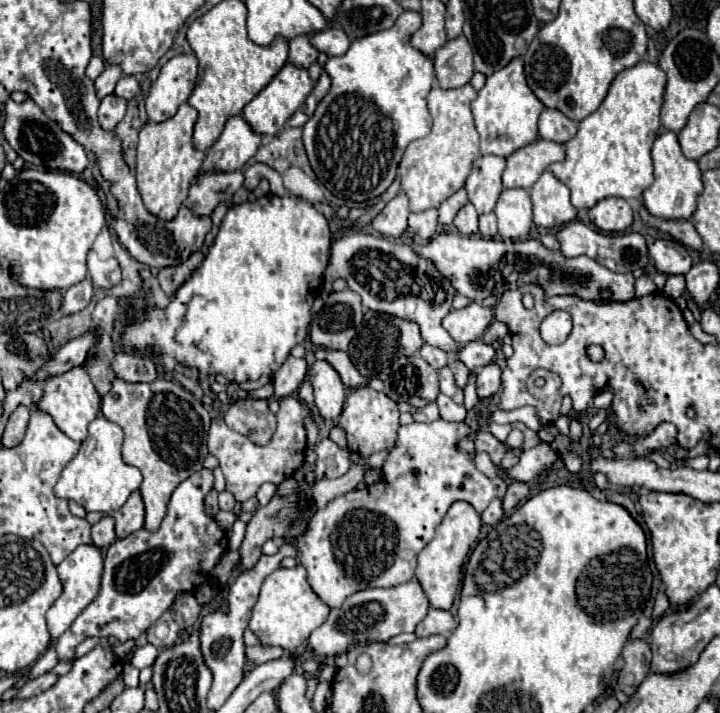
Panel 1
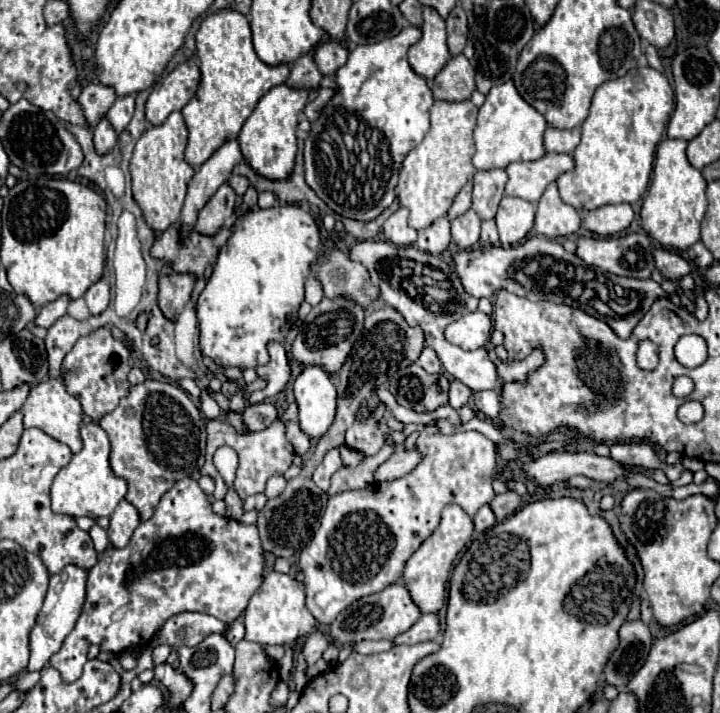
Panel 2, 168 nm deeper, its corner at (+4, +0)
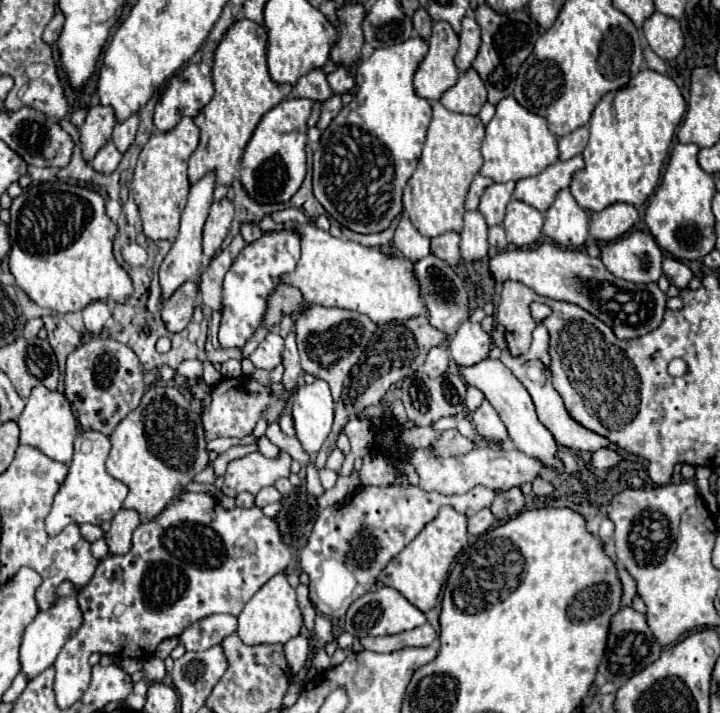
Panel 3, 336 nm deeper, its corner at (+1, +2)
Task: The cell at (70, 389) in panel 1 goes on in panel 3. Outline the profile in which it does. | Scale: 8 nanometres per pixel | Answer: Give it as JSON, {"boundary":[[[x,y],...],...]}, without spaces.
{"boundary":[[[43,385],[35,387],[31,391],[31,395],[27,397],[25,409],[19,415],[17,425],[21,429],[19,443],[39,449],[41,453],[51,457],[53,461],[59,461],[59,463],[69,463],[71,461],[71,457],[73,457],[73,439],[77,435],[77,419],[71,411],[71,403],[67,401],[67,397],[63,393],[49,391]]]}

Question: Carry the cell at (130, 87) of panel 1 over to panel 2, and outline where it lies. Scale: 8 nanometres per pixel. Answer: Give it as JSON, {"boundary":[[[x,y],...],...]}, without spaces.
{"boundary":[[[122,95],[114,101],[114,105],[110,107],[106,117],[112,123],[112,127],[116,129],[116,133],[120,133],[128,125],[132,113],[134,113],[134,95]]]}

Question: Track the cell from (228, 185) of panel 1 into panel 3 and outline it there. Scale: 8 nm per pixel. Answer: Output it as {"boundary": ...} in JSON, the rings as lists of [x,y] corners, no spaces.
{"boundary":[[[227,197],[215,201],[203,227],[203,255],[207,259],[211,259],[221,249],[221,243],[231,229],[231,221],[233,221],[233,203]]]}

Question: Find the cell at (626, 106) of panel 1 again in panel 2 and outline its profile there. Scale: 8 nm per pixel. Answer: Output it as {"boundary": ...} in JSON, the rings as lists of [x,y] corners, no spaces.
{"boundary":[[[634,67],[624,77],[600,85],[592,99],[590,115],[582,123],[582,141],[572,153],[576,167],[574,171],[562,173],[556,179],[562,201],[572,205],[576,211],[586,209],[590,211],[608,203],[630,203],[630,205],[636,203],[648,189],[656,145],[664,135],[672,111],[674,111],[674,91],[668,79],[652,67]]]}

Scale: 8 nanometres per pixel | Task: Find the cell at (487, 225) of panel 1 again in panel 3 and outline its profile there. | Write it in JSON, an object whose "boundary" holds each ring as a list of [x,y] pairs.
{"boundary":[[[501,225],[489,227],[489,245],[493,251],[503,251],[507,247],[507,239],[505,239],[505,231]]]}

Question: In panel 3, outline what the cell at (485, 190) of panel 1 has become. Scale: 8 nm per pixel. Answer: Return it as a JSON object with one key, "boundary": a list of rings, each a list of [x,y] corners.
{"boundary":[[[513,181],[511,183],[495,183],[495,185],[487,187],[487,191],[483,193],[481,203],[479,203],[479,211],[485,217],[489,227],[503,223],[507,203],[513,197],[513,189],[515,189]]]}

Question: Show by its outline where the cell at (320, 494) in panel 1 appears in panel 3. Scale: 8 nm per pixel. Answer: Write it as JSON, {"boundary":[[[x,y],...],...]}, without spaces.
{"boundary":[[[457,429],[443,431],[441,439],[433,443],[435,453],[441,457],[451,457],[451,455],[465,455],[471,451],[471,441],[463,437]]]}

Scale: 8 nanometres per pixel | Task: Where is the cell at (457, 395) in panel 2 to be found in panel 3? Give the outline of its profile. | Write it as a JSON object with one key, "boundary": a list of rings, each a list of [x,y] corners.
{"boundary":[[[469,387],[467,389],[467,399],[465,399],[467,409],[473,413],[473,409],[477,409],[481,405],[481,401],[485,401],[485,395],[477,387]]]}

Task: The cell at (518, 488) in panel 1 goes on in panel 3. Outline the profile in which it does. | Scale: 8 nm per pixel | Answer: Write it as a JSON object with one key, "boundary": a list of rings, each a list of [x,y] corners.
{"boundary":[[[513,487],[509,491],[499,491],[495,495],[495,501],[491,505],[491,511],[493,515],[499,519],[499,521],[507,521],[507,519],[513,519],[517,517],[517,513],[523,511],[523,493],[519,487]]]}

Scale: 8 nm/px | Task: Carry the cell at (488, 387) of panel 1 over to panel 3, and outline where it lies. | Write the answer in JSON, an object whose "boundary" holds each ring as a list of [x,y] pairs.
{"boundary":[[[483,401],[483,405],[471,415],[471,421],[481,439],[493,441],[497,445],[507,443],[507,429],[505,429],[499,413],[493,409],[493,405],[489,401]]]}

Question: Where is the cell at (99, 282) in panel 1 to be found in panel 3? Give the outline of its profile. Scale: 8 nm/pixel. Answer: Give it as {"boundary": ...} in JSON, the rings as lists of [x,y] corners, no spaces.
{"boundary":[[[95,301],[91,305],[87,305],[83,309],[83,321],[85,321],[85,329],[91,337],[99,337],[103,327],[105,327],[105,321],[109,319],[111,311],[109,311],[109,305],[103,303],[103,301]]]}

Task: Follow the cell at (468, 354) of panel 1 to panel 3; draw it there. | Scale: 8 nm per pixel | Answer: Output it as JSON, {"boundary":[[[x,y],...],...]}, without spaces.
{"boundary":[[[539,325],[539,327],[535,329],[535,337],[533,337],[533,339],[537,339],[537,341],[533,341],[531,349],[529,349],[525,355],[513,357],[513,355],[505,349],[499,359],[503,361],[503,365],[505,365],[507,369],[511,369],[511,373],[513,373],[513,375],[525,385],[525,389],[529,391],[529,395],[531,395],[531,399],[533,399],[533,403],[535,403],[539,421],[553,433],[553,437],[555,437],[555,441],[557,441],[559,445],[569,447],[569,449],[575,451],[575,453],[593,453],[593,451],[597,451],[597,449],[601,449],[601,447],[609,447],[611,443],[609,443],[605,437],[601,437],[601,435],[597,435],[597,433],[585,429],[583,425],[579,425],[577,421],[573,421],[573,419],[569,417],[569,413],[567,413],[567,409],[565,409],[565,405],[563,405],[559,393],[553,389],[553,385],[551,385],[551,373],[549,373],[549,355],[547,355],[547,349],[549,349],[549,333],[547,333],[547,329],[545,329],[543,325]]]}

